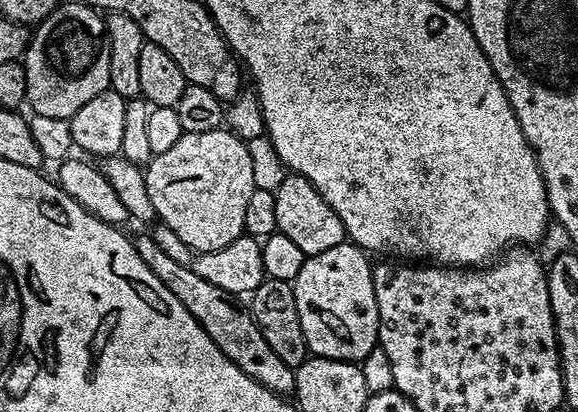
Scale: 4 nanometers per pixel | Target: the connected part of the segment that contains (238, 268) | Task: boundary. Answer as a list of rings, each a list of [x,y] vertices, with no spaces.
[[[154,222],[149,234],[167,257],[174,259],[179,265],[191,268],[193,272],[198,273],[199,277],[203,277],[205,281],[211,282],[216,288],[223,289],[234,297],[241,296],[241,293],[245,293],[245,295],[252,294],[252,291],[258,288],[263,279],[266,278],[265,270],[263,269],[261,243],[253,236],[243,233],[221,250],[198,252],[196,254],[191,247],[183,243],[172,232],[166,223]]]

